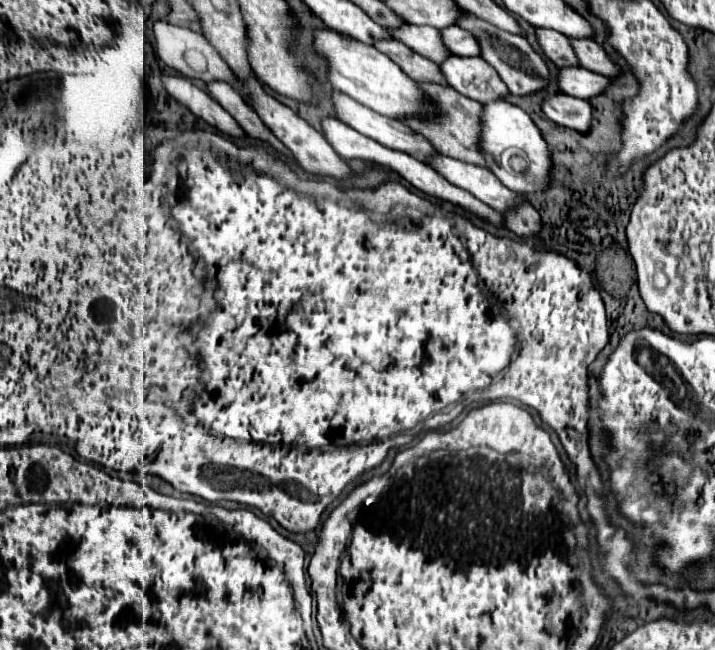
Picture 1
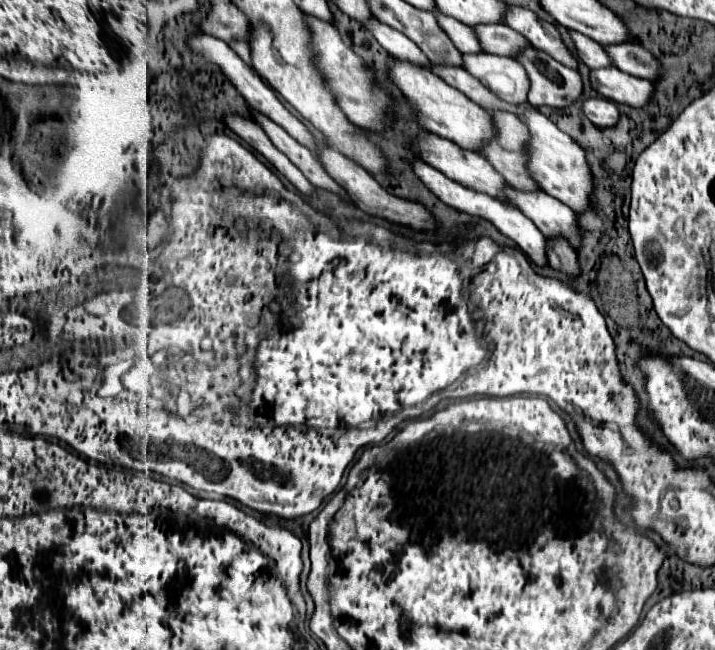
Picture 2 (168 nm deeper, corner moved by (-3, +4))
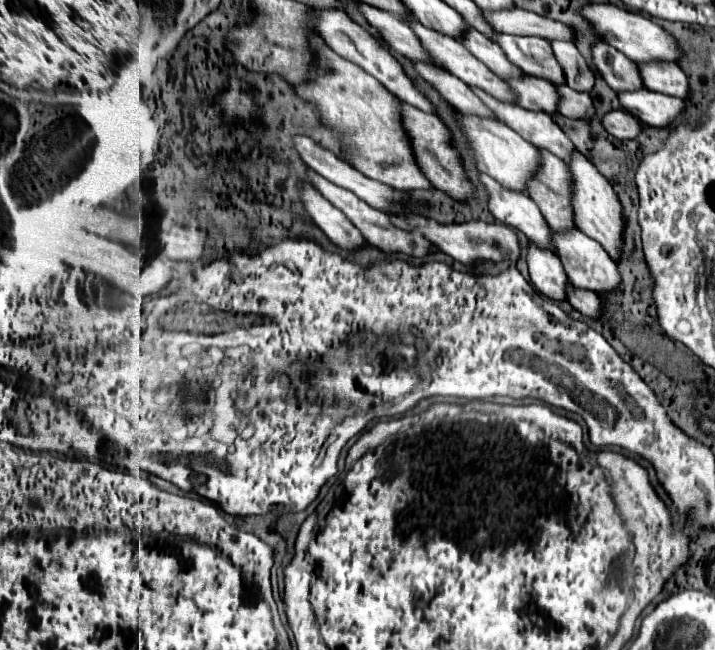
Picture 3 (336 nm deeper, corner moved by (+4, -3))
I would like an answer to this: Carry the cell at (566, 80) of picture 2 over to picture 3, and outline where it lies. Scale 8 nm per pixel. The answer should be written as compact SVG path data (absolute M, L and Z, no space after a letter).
M554 84L554 86L558 92L558 114L568 118L594 116L594 106L586 92L576 92L568 84Z

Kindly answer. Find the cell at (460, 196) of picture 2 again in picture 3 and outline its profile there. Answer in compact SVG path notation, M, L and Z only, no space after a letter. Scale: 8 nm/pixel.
M530 242L526 260L534 288L548 298L566 300L564 286L568 284L568 276L562 270L562 264L554 256L554 252L550 252L548 248L534 246L534 242Z

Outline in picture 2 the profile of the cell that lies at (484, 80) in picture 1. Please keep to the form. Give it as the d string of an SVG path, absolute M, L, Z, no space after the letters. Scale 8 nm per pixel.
M491 53L465 55L465 69L493 89L501 99L509 103L525 103L529 93L529 77L525 67L513 57L501 57Z

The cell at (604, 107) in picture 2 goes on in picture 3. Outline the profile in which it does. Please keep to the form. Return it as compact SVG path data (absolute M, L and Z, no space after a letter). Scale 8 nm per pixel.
M612 110L606 116L602 116L602 126L608 130L608 134L620 140L636 138L640 132L640 122L624 110Z

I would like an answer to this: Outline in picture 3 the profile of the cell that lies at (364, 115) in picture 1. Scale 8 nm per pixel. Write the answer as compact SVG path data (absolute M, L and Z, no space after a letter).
M480 174L480 184L486 188L488 210L498 222L524 232L528 240L538 246L552 248L548 224L540 214L538 206L524 192L502 188L500 182L486 174Z

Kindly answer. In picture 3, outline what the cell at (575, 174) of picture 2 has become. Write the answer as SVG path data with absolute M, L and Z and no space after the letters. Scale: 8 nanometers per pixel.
M572 150L566 158L564 158L566 166L570 168L570 204L574 210L574 222L576 226L590 238L594 238L596 242L600 242L604 246L604 250L612 256L612 260L616 260L620 256L620 246L622 246L622 228L624 228L624 220L622 220L622 206L614 194L614 188L608 184L608 180L594 168L594 164L582 156L578 150Z

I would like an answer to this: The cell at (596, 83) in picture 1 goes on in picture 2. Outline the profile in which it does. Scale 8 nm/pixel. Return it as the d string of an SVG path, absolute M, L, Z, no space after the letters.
M617 67L593 69L591 85L607 99L629 107L645 107L651 101L651 95L655 91L655 85L651 81L617 71Z

